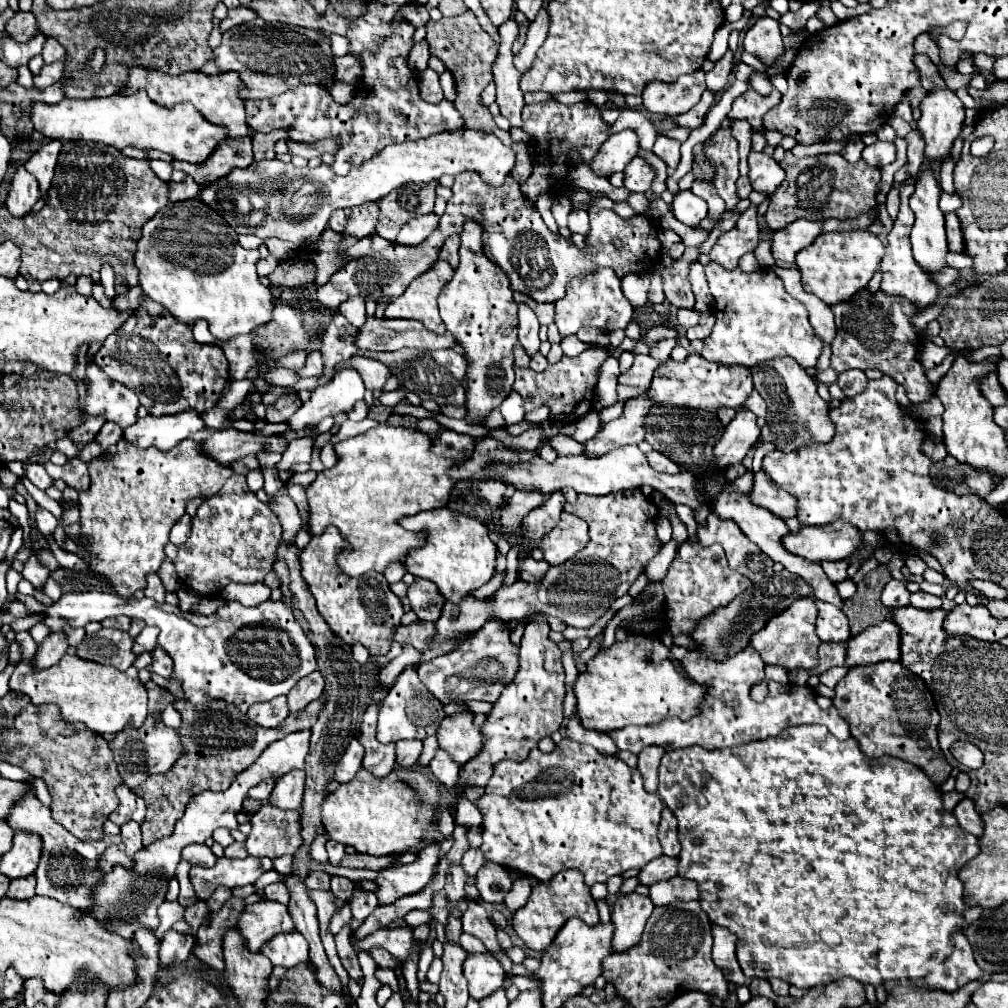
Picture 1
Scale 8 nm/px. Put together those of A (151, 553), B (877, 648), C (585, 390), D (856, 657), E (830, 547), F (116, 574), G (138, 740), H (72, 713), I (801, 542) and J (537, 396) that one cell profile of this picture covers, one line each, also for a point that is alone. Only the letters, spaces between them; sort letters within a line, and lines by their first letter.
A F
B D
C J
E I
G
H

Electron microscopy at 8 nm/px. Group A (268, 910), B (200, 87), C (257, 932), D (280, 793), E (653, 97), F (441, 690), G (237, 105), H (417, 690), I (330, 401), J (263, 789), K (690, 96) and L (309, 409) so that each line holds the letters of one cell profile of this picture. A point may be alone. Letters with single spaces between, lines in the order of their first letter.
A C
B G
D
E K
F
H
I L
J

